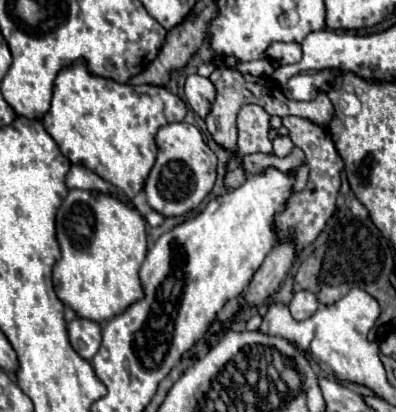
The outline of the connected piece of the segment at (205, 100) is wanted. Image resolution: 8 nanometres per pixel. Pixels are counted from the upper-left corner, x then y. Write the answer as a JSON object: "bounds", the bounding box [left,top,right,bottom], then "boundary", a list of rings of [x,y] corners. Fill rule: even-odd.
{"bounds":[184,74,216,120],"boundary":[[[194,74],[194,76],[188,76],[184,92],[186,92],[188,106],[194,110],[194,114],[198,114],[204,120],[212,110],[212,100],[216,100],[214,84],[208,78]]]}

